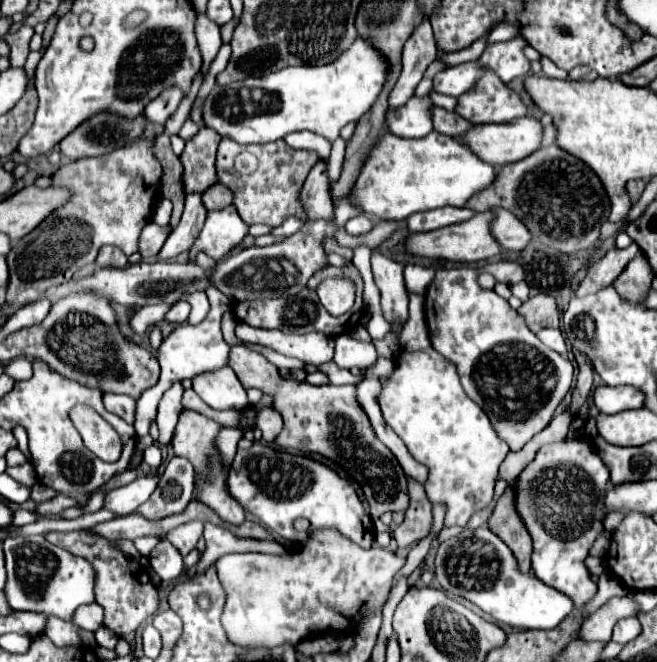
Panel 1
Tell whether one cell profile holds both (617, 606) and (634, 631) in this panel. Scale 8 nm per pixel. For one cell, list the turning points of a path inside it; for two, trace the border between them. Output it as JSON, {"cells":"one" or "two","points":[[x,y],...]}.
{"cells":"two","points":[[611,640],[614,627],[618,624],[618,621],[621,621],[622,619],[631,616],[637,616]]}

